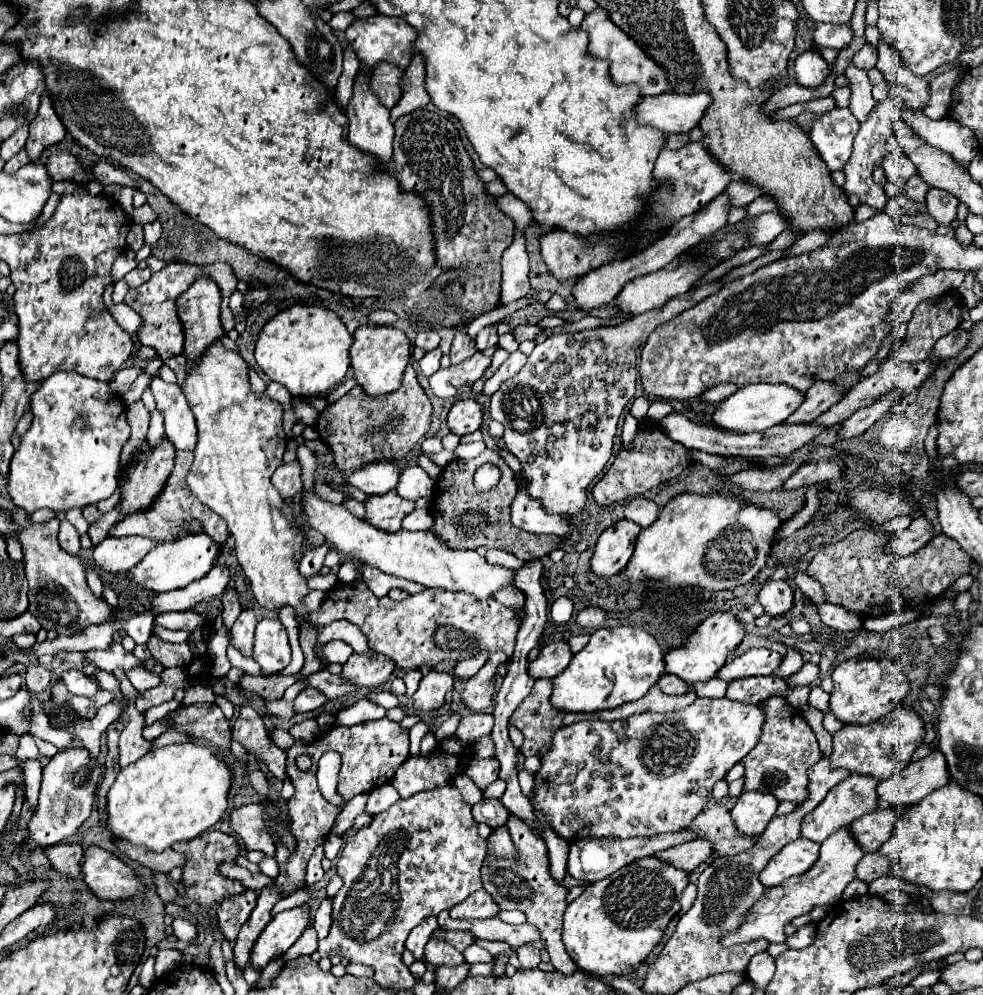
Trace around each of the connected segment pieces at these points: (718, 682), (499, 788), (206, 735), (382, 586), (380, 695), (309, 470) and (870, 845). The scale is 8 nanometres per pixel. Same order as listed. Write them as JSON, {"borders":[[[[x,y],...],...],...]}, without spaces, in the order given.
{"borders":[[[[715,677],[713,681],[707,681],[707,683],[701,683],[701,685],[693,685],[695,693],[699,697],[723,697],[725,695],[725,689],[727,689],[727,683],[719,677]]],[[[497,779],[493,785],[489,785],[487,791],[483,791],[483,797],[485,797],[485,799],[489,799],[489,797],[499,799],[499,797],[505,793],[505,789],[507,789],[507,783],[501,781],[501,779]]],[[[215,703],[181,705],[165,719],[169,721],[169,729],[187,733],[191,739],[203,739],[219,749],[231,747],[231,721]]],[[[361,565],[359,567],[359,575],[361,579],[367,583],[367,587],[377,595],[377,597],[383,597],[387,595],[391,589],[405,589],[407,593],[419,593],[423,591],[425,587],[423,585],[417,585],[413,581],[407,581],[407,579],[399,579],[399,577],[393,577],[393,575],[387,575],[387,573],[381,573],[381,569],[375,569],[375,567],[369,567],[369,565]]],[[[382,690],[371,691],[368,695],[368,699],[384,707],[386,710],[399,705],[398,699],[393,693]]],[[[303,445],[303,448],[297,450],[297,459],[302,466],[303,489],[310,490],[314,485],[314,474],[317,469],[316,458],[313,452]]],[[[877,807],[875,811],[855,819],[851,823],[851,833],[865,853],[877,851],[891,837],[891,831],[895,829],[899,815],[901,815],[901,809]]]]}

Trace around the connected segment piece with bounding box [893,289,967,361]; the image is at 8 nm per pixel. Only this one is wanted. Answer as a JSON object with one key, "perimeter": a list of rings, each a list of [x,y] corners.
{"perimeter":[[[951,289],[951,291],[943,293],[943,295],[925,299],[923,303],[919,303],[915,313],[913,313],[913,317],[911,317],[911,321],[909,321],[907,335],[905,335],[903,343],[893,347],[895,359],[901,359],[901,361],[923,361],[925,357],[929,357],[929,349],[933,347],[933,343],[939,337],[943,337],[945,333],[949,333],[955,327],[959,327],[965,311],[967,311],[967,305],[965,305],[963,297],[955,289]]]}

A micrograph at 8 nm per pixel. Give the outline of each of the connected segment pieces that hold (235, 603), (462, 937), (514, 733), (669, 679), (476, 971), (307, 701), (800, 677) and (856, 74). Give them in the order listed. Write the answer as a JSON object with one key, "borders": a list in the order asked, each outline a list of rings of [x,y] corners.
{"borders":[[[[229,589],[225,595],[223,595],[223,623],[227,629],[233,627],[235,619],[239,617],[239,613],[243,611],[241,603],[239,603],[239,595],[235,589]]],[[[435,929],[433,939],[443,939],[447,943],[451,943],[457,951],[463,951],[465,947],[469,947],[473,943],[473,935],[469,931],[445,931],[445,929]]],[[[509,723],[509,737],[511,737],[513,745],[515,745],[515,751],[517,751],[517,763],[519,763],[519,759],[523,757],[523,753],[521,753],[521,747],[523,747],[523,733],[521,733],[515,725]]],[[[663,675],[657,681],[657,687],[667,695],[683,695],[689,691],[689,687],[679,677],[673,677],[673,675]]],[[[489,961],[489,963],[475,963],[475,965],[469,965],[469,977],[493,975],[493,969],[495,969],[495,963]]],[[[303,689],[297,697],[295,697],[295,701],[293,701],[293,705],[295,705],[295,709],[299,711],[299,713],[309,713],[309,711],[317,711],[317,709],[321,709],[323,705],[325,705],[325,701],[327,701],[327,697],[323,695],[323,693],[317,693],[317,689]]],[[[809,661],[797,673],[785,677],[783,681],[793,689],[793,687],[801,687],[801,685],[811,685],[813,681],[817,681],[817,677],[819,677],[819,665]]],[[[851,61],[843,73],[849,81],[849,87],[851,87],[851,113],[855,115],[855,119],[861,123],[865,121],[867,113],[873,109],[875,105],[875,99],[871,95],[871,83],[869,83],[869,77],[865,73],[865,69],[859,69],[855,67]]]]}

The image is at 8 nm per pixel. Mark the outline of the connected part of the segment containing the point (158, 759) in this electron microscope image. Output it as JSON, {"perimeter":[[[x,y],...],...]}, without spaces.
{"perimeter":[[[179,743],[153,749],[135,763],[119,771],[115,783],[107,793],[107,807],[105,807],[107,819],[103,827],[115,839],[123,839],[133,845],[143,845],[149,851],[159,853],[177,841],[189,841],[205,833],[209,827],[213,827],[227,809],[229,785],[231,785],[231,771],[207,747]]]}

